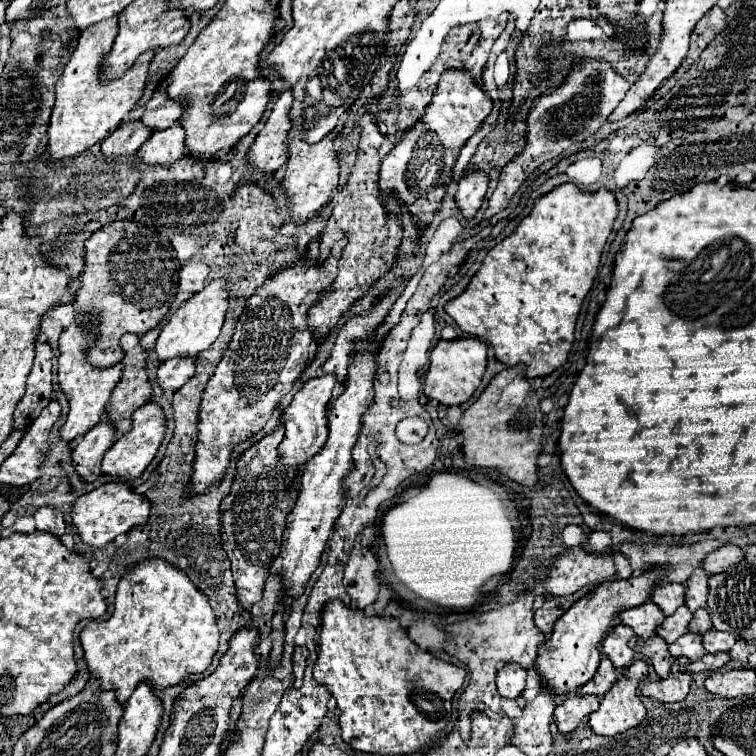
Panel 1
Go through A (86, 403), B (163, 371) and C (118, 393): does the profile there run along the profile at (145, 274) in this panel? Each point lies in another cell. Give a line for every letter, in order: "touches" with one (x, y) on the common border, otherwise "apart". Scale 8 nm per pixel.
A: touches (91, 364)
B: apart
C: touches (121, 346)

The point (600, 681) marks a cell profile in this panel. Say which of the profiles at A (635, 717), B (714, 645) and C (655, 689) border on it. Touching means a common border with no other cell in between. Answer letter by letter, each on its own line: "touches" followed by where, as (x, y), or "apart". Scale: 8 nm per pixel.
A: touches (612, 685)
B: apart
C: apart

